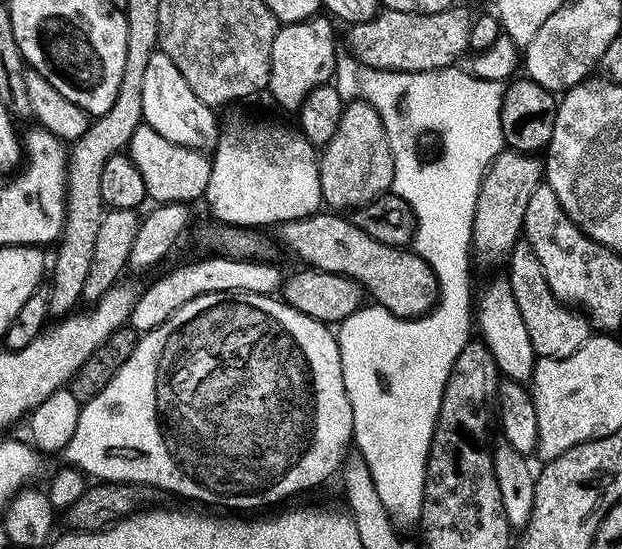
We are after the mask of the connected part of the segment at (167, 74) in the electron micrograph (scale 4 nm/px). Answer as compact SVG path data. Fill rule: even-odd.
M160 50L153 52L151 58L147 60L146 71L143 73L142 105L143 122L157 130L168 141L197 151L207 152L215 148L220 129L219 122L215 120L214 109L209 108L205 103L200 102L199 98L196 98L187 82L184 81L183 74L180 74L179 70L176 69L175 64L171 62L171 58L168 58L165 52Z

